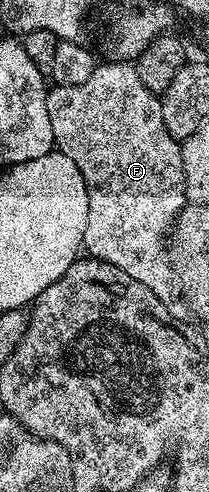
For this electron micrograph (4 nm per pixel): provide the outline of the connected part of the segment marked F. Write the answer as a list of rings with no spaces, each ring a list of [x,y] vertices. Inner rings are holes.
[[[130,62],[109,63],[99,63],[95,67],[92,78],[88,78],[88,82],[80,82],[80,86],[72,86],[71,88],[54,86],[47,91],[48,122],[52,122],[54,148],[68,158],[72,158],[72,162],[76,162],[87,188],[90,189],[88,194],[88,222],[84,226],[84,238],[82,239],[85,255],[96,260],[103,260],[120,270],[124,270],[124,274],[128,274],[131,278],[136,278],[136,282],[148,286],[148,290],[152,290],[152,294],[156,294],[156,298],[160,298],[164,302],[171,302],[170,300],[179,299],[180,292],[176,287],[176,273],[170,267],[167,244],[168,233],[174,227],[174,221],[178,219],[178,215],[181,214],[182,209],[188,203],[182,146],[179,141],[172,138],[172,134],[168,134],[162,117],[162,101],[152,90],[148,90],[148,86],[144,86],[144,82],[140,82],[140,74],[136,74],[134,64]]]

